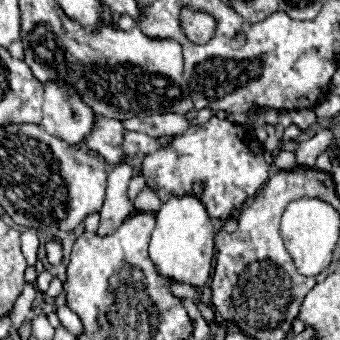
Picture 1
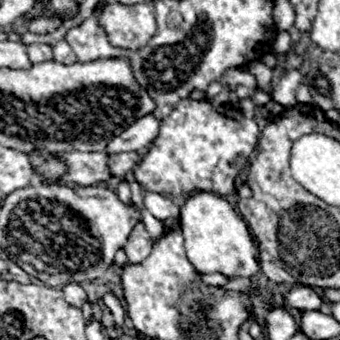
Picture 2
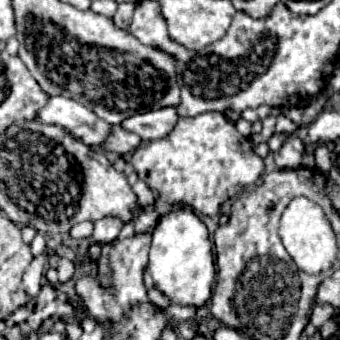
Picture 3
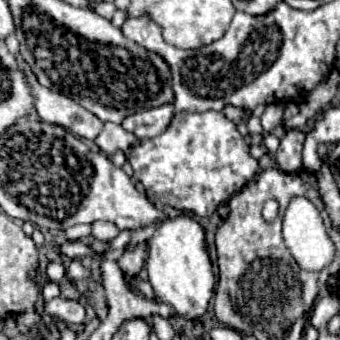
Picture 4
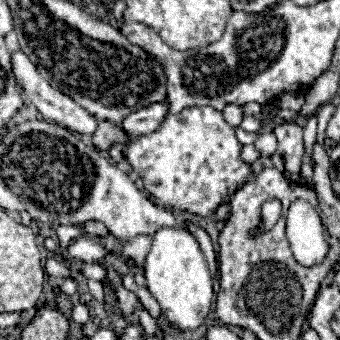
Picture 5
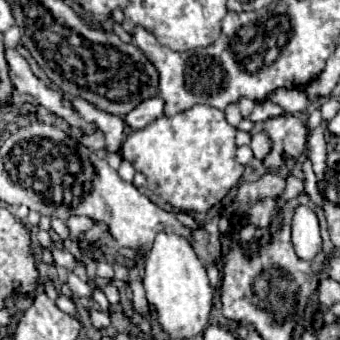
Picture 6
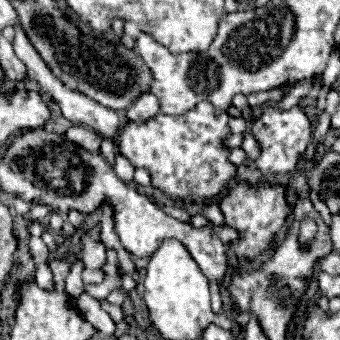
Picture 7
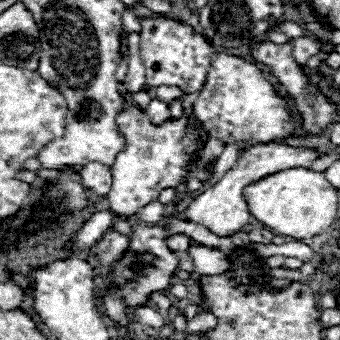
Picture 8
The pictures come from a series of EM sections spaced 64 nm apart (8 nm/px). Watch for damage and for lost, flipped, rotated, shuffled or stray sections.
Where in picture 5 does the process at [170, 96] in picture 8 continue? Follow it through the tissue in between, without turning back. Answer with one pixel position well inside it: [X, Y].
[267, 144]

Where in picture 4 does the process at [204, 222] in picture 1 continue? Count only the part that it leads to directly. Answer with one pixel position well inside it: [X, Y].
[178, 265]

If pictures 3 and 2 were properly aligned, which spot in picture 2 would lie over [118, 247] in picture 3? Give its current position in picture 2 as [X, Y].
[157, 262]

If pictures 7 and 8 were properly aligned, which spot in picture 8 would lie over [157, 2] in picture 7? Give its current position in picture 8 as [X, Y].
[6, 132]

